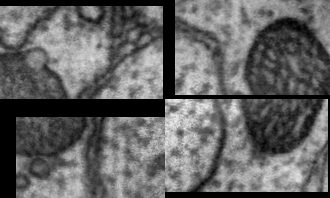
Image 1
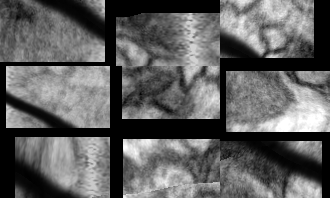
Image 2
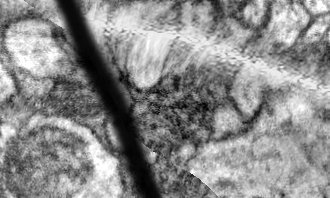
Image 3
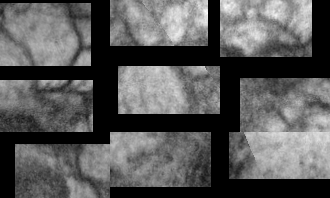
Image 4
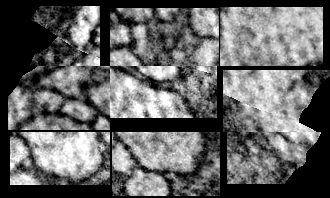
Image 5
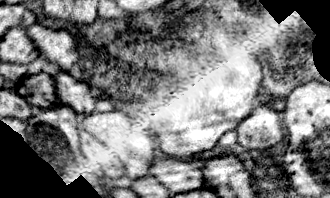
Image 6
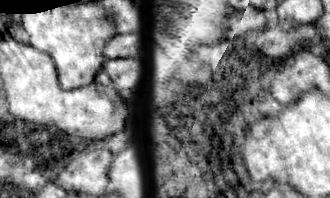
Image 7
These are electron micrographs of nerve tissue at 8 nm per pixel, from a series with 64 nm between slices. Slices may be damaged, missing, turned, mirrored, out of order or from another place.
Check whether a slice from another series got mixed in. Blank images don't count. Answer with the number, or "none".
1

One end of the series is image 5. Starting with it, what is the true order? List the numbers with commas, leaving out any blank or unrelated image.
5, 3, 2, 4, 6, 7

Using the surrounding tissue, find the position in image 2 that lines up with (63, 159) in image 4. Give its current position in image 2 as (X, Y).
(271, 195)

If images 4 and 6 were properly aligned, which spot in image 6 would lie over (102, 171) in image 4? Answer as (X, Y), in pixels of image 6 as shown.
(264, 125)

